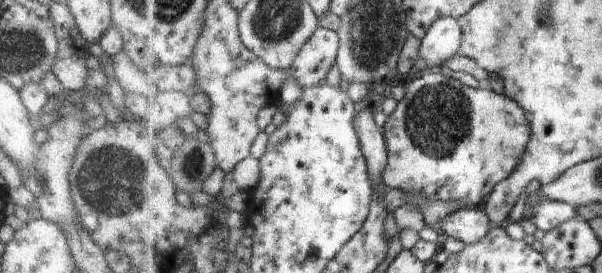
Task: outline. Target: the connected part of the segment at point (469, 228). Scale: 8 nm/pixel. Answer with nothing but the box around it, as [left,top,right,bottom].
[438,207,492,245]

